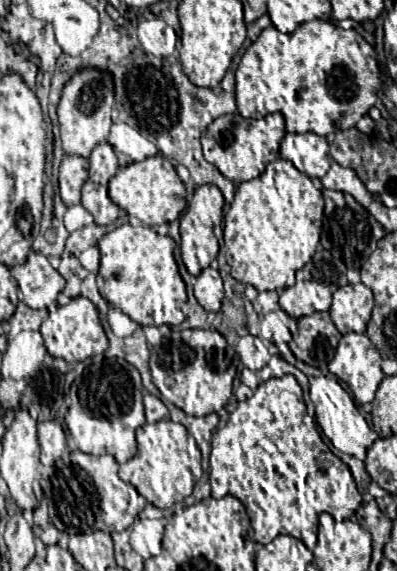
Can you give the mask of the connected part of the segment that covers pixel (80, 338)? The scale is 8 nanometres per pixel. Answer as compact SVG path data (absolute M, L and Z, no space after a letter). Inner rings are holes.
M73 298L67 306L53 306L49 308L47 320L41 324L41 336L45 340L45 348L51 356L63 358L69 364L75 364L79 360L91 358L95 354L101 354L107 350L109 342L103 332L103 326L99 322L97 308L87 298Z

